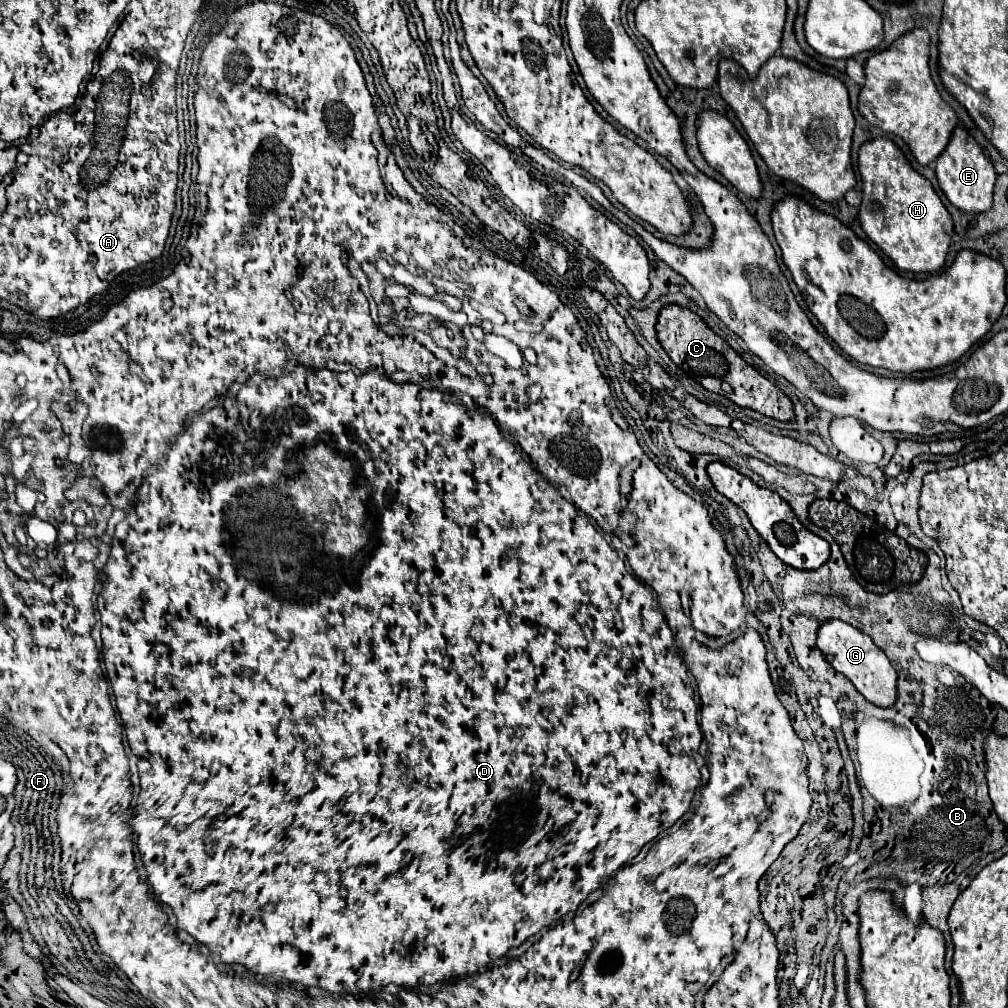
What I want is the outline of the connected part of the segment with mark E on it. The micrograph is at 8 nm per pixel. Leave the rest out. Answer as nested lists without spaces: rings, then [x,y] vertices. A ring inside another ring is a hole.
[[[963,125],[955,127],[949,145],[939,155],[935,165],[935,175],[937,175],[939,187],[957,209],[967,213],[983,213],[991,209],[997,173],[993,169],[991,159],[983,153],[981,145],[973,139],[973,135]]]

